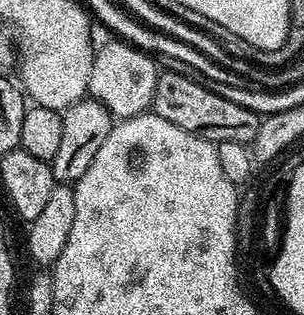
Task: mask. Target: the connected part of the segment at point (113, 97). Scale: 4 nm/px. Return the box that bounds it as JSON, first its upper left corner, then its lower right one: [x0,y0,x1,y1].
[88,39,159,119]

